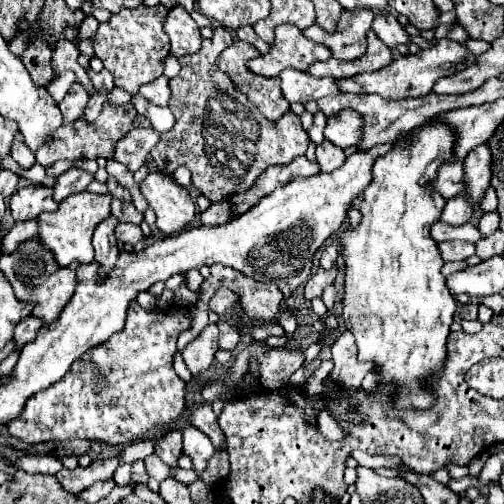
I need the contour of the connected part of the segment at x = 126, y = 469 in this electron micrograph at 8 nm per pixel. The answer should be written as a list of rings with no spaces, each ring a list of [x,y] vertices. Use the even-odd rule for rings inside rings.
[[[126,463],[117,468],[114,473],[113,480],[115,483],[120,486],[126,486],[129,483],[131,476],[132,464]]]

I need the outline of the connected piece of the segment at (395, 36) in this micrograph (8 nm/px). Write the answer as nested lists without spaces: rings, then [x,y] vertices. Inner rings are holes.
[[[377,13],[375,21],[371,23],[371,31],[375,31],[375,35],[385,45],[391,45],[393,49],[399,43],[409,43],[409,35],[407,35],[405,27],[397,23],[393,13]]]

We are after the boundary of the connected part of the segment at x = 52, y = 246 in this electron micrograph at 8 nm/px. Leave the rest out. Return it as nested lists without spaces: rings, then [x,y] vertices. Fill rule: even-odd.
[[[89,191],[75,193],[69,197],[69,201],[59,203],[57,211],[39,215],[39,237],[43,245],[55,255],[57,263],[61,267],[67,267],[69,263],[77,261],[81,265],[87,265],[94,260],[92,236],[95,227],[111,213],[111,195],[95,195]]]

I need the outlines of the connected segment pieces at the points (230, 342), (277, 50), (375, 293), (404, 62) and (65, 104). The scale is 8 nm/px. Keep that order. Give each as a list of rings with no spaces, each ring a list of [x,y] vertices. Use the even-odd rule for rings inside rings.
[[[223,319],[217,321],[217,327],[219,327],[219,331],[221,331],[219,347],[221,347],[221,349],[229,349],[229,351],[233,351],[233,349],[237,347],[237,343],[239,343],[239,329],[237,329],[235,325],[223,321]]]
[[[283,23],[275,29],[275,43],[269,47],[269,53],[249,59],[247,69],[251,69],[255,75],[275,77],[285,67],[307,71],[313,61],[327,61],[329,57],[331,51],[325,45],[307,41],[299,29]]]
[[[431,121],[419,127],[413,135],[399,135],[389,153],[377,157],[373,163],[373,179],[363,191],[363,201],[359,205],[361,223],[355,229],[345,229],[337,233],[337,245],[345,263],[345,285],[341,293],[341,317],[347,319],[345,325],[355,337],[359,361],[371,361],[379,371],[377,383],[387,385],[395,391],[391,397],[397,409],[427,409],[435,397],[425,389],[423,379],[429,375],[439,375],[445,363],[445,341],[449,335],[449,325],[453,323],[455,299],[445,285],[441,267],[445,261],[437,249],[435,239],[429,229],[439,221],[445,199],[431,189],[437,171],[443,163],[453,159],[455,133],[443,121]]]
[[[441,39],[435,47],[421,49],[415,55],[407,55],[407,57],[395,55],[389,65],[385,65],[383,69],[379,69],[375,73],[361,73],[361,75],[355,75],[349,79],[337,79],[337,85],[339,85],[339,89],[343,89],[347,93],[375,93],[385,99],[423,97],[423,95],[431,93],[437,79],[457,73],[457,71],[463,71],[463,67],[471,65],[471,61],[475,61],[475,55],[471,55],[465,47],[461,47],[461,43]],[[445,63],[447,63],[447,71],[443,69]]]
[[[73,83],[73,87],[65,95],[65,99],[59,103],[59,109],[61,109],[61,115],[63,115],[63,125],[69,125],[75,119],[79,119],[83,115],[87,101],[89,101],[87,91],[81,85]]]

